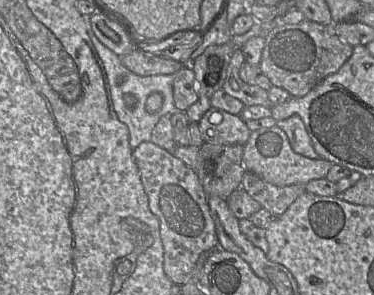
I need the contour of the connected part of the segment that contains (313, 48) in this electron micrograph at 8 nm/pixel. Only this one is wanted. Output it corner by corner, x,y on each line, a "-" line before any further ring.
305,19
299,24
283,24
275,27
265,37
265,45
259,67
273,86
289,92
292,97
303,97
310,92
320,81
330,74
336,73
351,57
353,46
339,39
333,25
322,25

